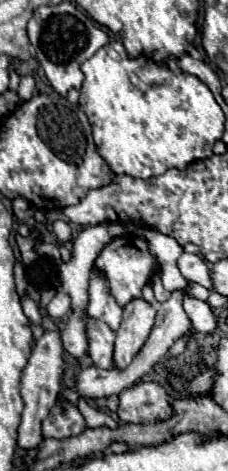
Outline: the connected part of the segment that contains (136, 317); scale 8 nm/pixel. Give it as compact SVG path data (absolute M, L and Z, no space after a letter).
M142 297L132 299L124 307L122 325L116 331L116 349L114 349L114 363L118 369L130 365L134 355L140 351L154 325L154 315L156 309Z

